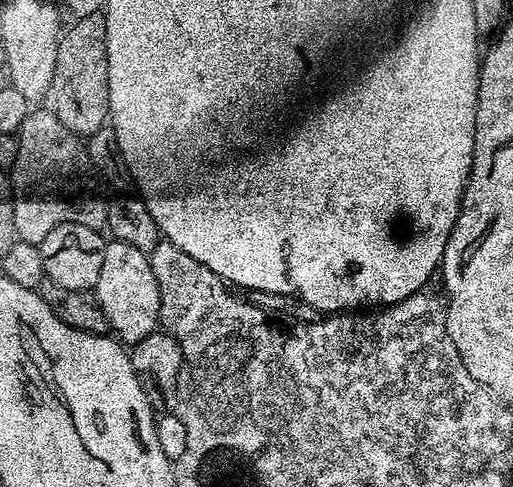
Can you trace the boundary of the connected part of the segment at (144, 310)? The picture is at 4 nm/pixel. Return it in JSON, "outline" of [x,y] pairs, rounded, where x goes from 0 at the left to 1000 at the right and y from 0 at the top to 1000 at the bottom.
{"outline":[[[218,497],[212,503],[201,511],[199,563],[183,593],[183,614],[224,696],[263,710],[306,680],[314,663],[312,581],[300,571],[294,532],[281,517],[244,501]]]}

